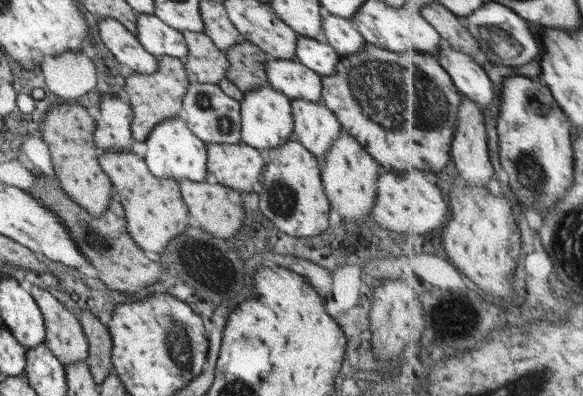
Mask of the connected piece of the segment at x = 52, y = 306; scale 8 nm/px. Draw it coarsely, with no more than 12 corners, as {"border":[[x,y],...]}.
{"border":[[27,290],[43,319],[46,349],[63,366],[84,362],[74,314],[50,292]]}

